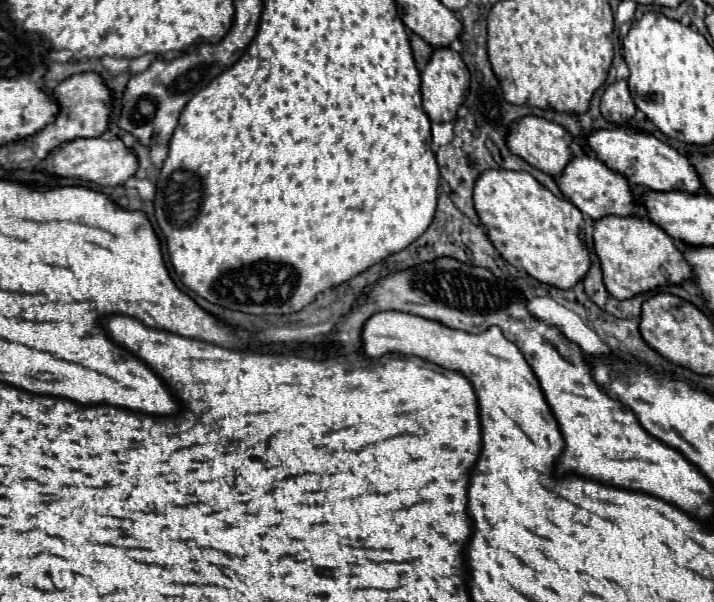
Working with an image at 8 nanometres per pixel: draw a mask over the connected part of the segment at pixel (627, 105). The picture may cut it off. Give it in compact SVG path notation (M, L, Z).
M616 81L614 85L606 87L600 101L600 111L612 125L626 125L634 117L636 105L630 97L626 81Z

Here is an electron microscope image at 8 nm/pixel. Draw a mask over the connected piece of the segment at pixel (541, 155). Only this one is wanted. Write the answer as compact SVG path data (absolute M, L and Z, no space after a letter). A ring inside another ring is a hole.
M532 115L516 121L508 133L508 139L506 139L512 153L520 155L532 167L536 167L552 177L560 177L564 173L564 167L572 161L572 157L574 157L572 147L570 147L572 141L574 141L574 137L562 125L546 121L542 117L532 117Z

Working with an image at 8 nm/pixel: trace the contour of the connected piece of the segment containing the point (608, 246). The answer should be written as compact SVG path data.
M608 215L594 223L592 239L602 263L604 285L616 299L630 299L640 293L692 281L692 267L688 267L684 253L674 245L672 237L648 217Z

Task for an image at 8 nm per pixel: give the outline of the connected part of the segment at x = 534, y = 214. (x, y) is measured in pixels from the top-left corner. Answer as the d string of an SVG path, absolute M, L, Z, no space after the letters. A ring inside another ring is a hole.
M504 169L484 171L484 175L480 175L480 179L474 185L474 205L484 229L488 231L492 245L516 269L524 269L530 277L558 289L574 287L588 273L592 261L590 251L586 249L580 237L580 229L584 223L582 211L574 203L568 203L568 199L556 197L526 171L504 171Z

